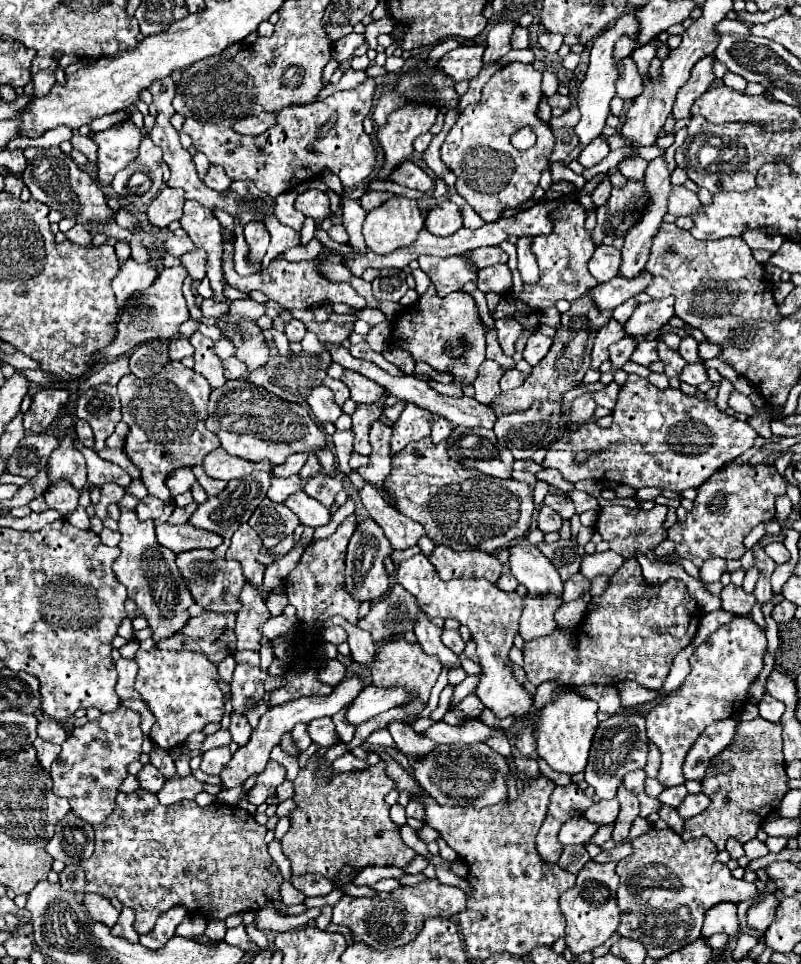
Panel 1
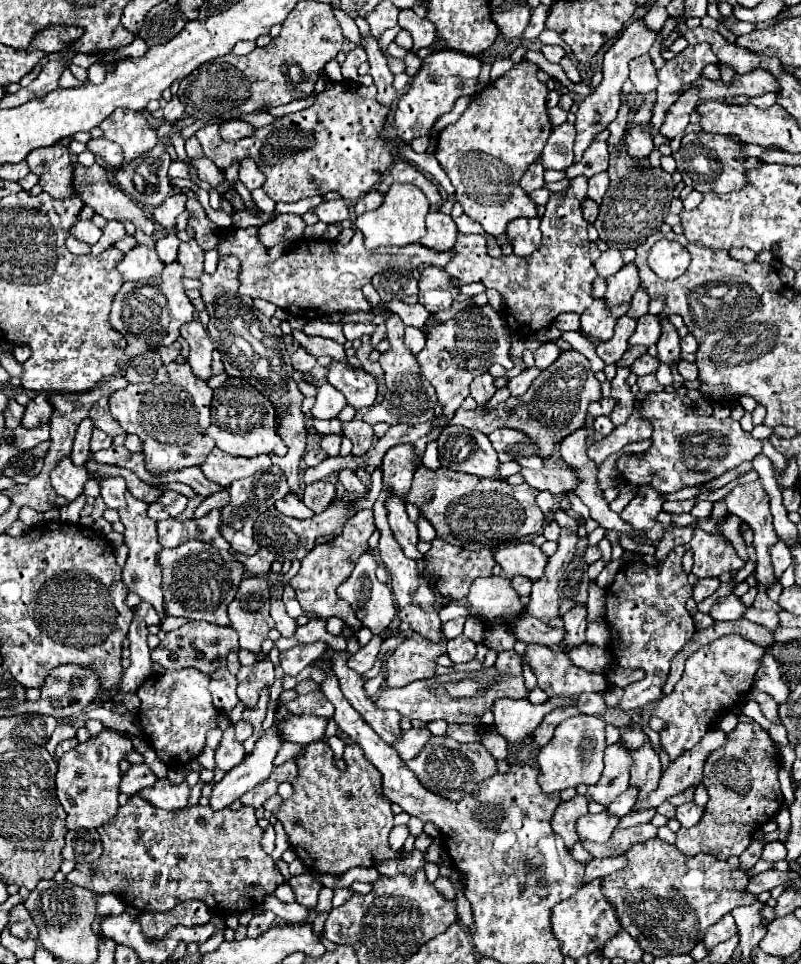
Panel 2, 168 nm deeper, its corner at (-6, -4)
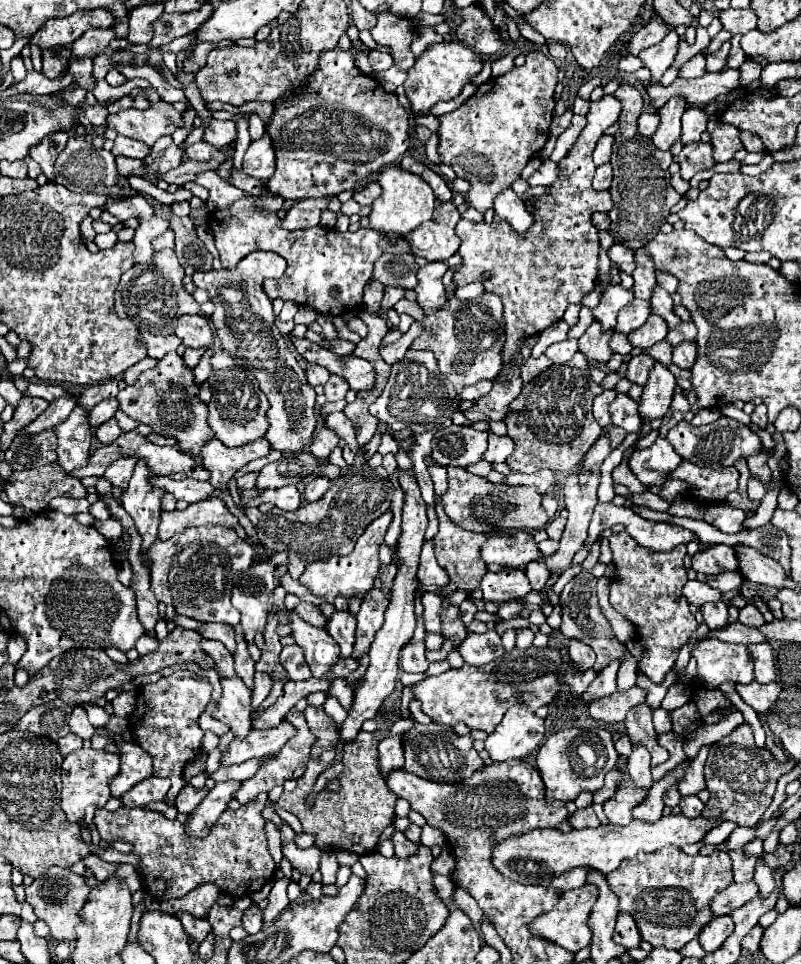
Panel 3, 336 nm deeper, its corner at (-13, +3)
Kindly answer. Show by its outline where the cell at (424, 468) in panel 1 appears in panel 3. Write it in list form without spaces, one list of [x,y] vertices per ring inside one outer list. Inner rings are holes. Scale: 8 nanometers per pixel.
[[[447,467],[449,489],[443,495],[445,513],[463,529],[493,535],[505,529],[543,529],[549,521],[541,505],[541,495],[533,487],[507,487],[489,483],[483,477],[471,475],[460,467]]]

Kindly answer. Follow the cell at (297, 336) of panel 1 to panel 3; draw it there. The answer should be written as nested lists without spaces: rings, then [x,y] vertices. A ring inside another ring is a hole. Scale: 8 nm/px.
[[[308,364],[306,370],[307,381],[311,387],[317,387],[318,385],[325,385],[329,379],[329,371],[325,367],[319,367],[319,365]]]

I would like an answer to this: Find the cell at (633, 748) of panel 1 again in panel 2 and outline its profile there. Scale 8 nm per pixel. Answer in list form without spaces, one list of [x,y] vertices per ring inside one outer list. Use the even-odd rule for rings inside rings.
[[[616,742],[606,748],[602,778],[594,786],[588,786],[588,794],[592,796],[592,800],[610,806],[610,802],[614,802],[614,798],[618,798],[618,794],[622,794],[628,788],[628,778],[630,750]]]

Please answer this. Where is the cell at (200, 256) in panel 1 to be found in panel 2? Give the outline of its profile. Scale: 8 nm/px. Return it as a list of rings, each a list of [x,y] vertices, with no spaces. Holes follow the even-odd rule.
[[[184,238],[184,242],[180,244],[180,252],[178,252],[178,262],[184,266],[184,276],[186,278],[200,278],[204,268],[204,252],[202,248],[196,244],[194,238]]]

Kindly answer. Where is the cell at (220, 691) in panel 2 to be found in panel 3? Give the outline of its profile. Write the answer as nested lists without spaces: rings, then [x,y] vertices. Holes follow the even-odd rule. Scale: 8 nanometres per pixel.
[[[204,639],[201,646],[208,655],[213,657],[213,661],[217,663],[217,669],[221,671],[221,675],[235,675],[233,655],[229,653],[229,649],[223,643]]]

